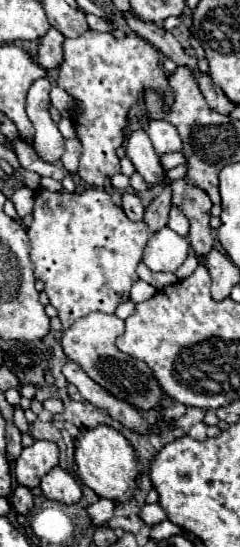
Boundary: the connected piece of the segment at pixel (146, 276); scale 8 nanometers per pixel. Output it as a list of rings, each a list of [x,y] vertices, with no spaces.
[[[142,263],[138,265],[138,277],[140,277],[142,281],[154,285],[158,291],[164,289],[164,287],[168,287],[168,285],[174,285],[174,283],[178,281],[174,273],[154,273],[154,271],[146,269],[146,265],[142,265]]]

